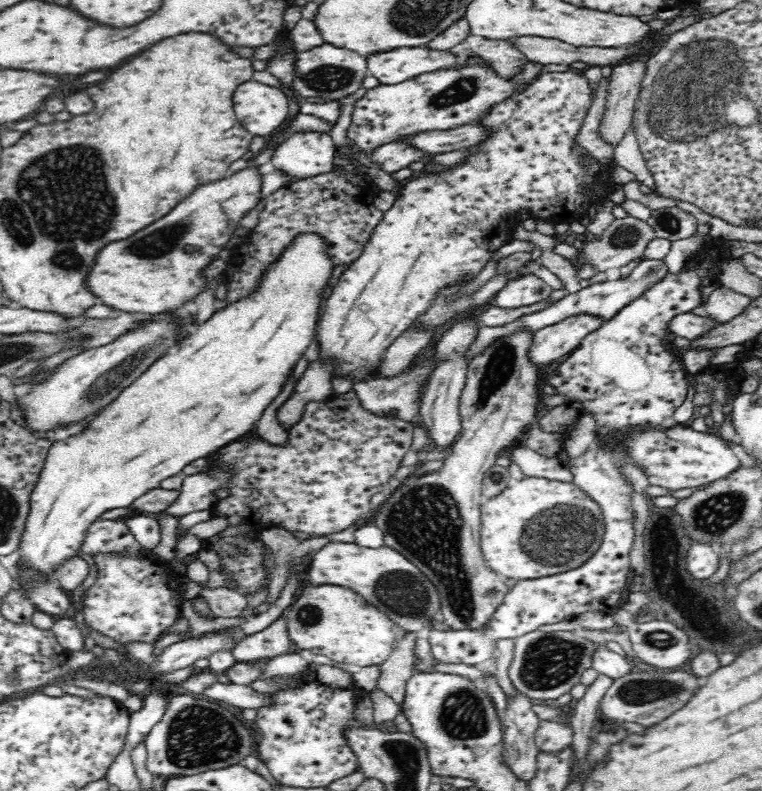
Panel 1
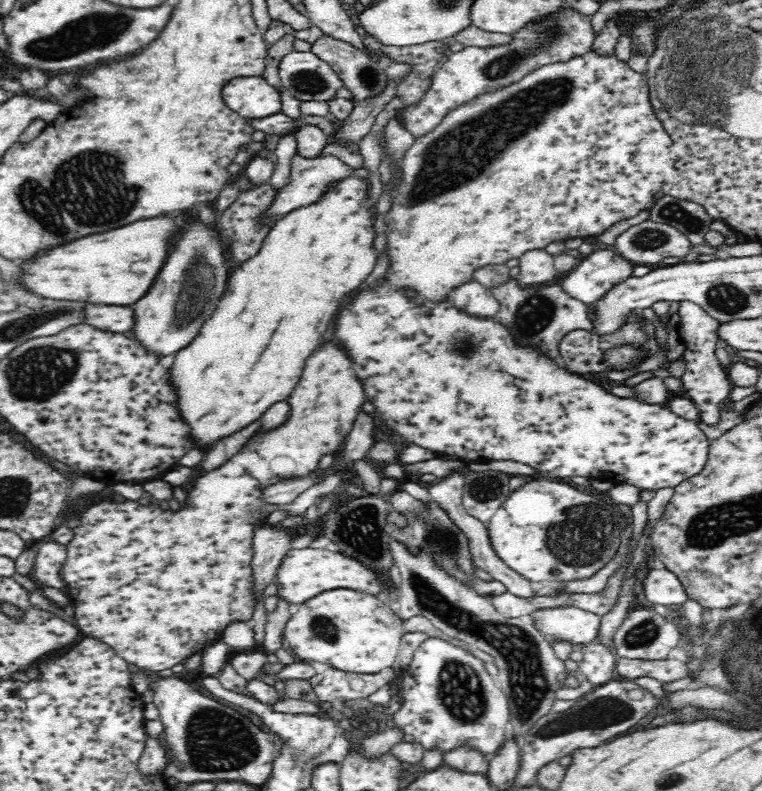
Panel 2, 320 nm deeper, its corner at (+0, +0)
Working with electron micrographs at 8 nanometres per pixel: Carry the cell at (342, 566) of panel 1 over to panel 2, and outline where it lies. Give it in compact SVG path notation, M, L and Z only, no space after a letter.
M310 546L303 549L290 549L280 562L274 580L277 586L276 596L288 601L293 609L314 598L316 594L334 590L334 588L350 588L350 590L360 590L368 594L380 594L386 588L384 582L382 580L378 582L378 576L372 570L360 566L358 560L342 556L338 552L315 549Z

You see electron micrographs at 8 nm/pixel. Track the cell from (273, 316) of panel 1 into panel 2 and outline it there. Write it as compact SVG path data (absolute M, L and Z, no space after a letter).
M344 176L342 180L330 182L328 188L312 204L300 206L300 208L288 212L288 214L285 214L272 224L258 254L246 260L239 268L234 270L233 274L230 274L226 291L223 292L219 300L220 306L214 310L211 318L207 319L210 322L204 322L196 338L188 346L177 352L170 369L172 382L174 382L174 386L178 386L176 390L178 390L178 396L180 396L180 408L182 408L180 412L184 416L184 420L188 422L190 432L194 434L198 447L204 446L206 448L206 446L214 444L216 440L220 440L224 436L230 436L232 432L236 432L240 428L246 428L248 424L258 420L274 402L286 401L286 398L294 391L296 384L298 384L302 377L307 358L316 348L321 346L322 334L328 330L332 314L335 315L338 308L343 304L342 298L346 294L357 290L374 270L378 252L373 246L374 239L376 238L376 231L373 225L374 218L372 218L370 208L366 205L369 188L370 184L368 184L366 177Z

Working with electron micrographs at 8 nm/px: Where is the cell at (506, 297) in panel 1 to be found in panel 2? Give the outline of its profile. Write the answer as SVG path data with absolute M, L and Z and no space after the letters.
M537 250L525 253L518 261L520 276L516 278L522 287L533 285L545 285L546 282L554 280L558 273L554 265L555 256L548 254L546 250Z

